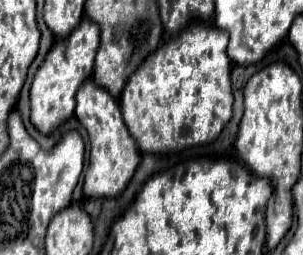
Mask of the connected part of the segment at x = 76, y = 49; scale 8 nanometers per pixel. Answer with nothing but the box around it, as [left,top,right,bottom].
[31,17,99,135]

